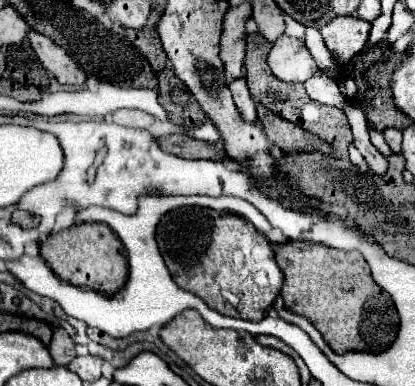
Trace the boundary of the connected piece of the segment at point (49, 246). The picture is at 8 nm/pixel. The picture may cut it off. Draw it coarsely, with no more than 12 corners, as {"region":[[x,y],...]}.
{"region":[[105,224],[49,234],[39,252],[63,282],[105,296],[129,276]]}

